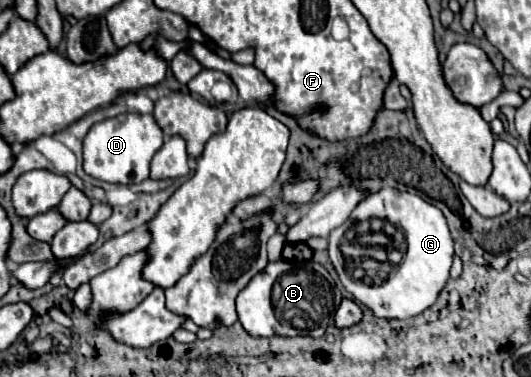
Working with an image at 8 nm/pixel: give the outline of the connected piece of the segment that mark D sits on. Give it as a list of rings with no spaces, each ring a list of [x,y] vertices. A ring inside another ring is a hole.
[[[121,113],[117,117],[95,123],[83,141],[83,169],[87,175],[107,181],[133,185],[149,177],[149,163],[163,145],[163,131],[153,115]]]

